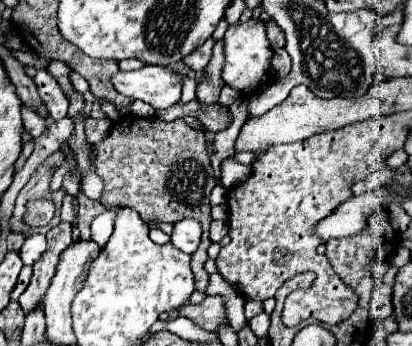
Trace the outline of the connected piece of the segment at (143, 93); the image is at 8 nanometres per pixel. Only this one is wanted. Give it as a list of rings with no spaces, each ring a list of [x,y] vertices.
[[[148,64],[134,72],[118,72],[112,76],[114,88],[134,100],[142,100],[156,110],[174,106],[181,98],[182,76],[170,66]]]

